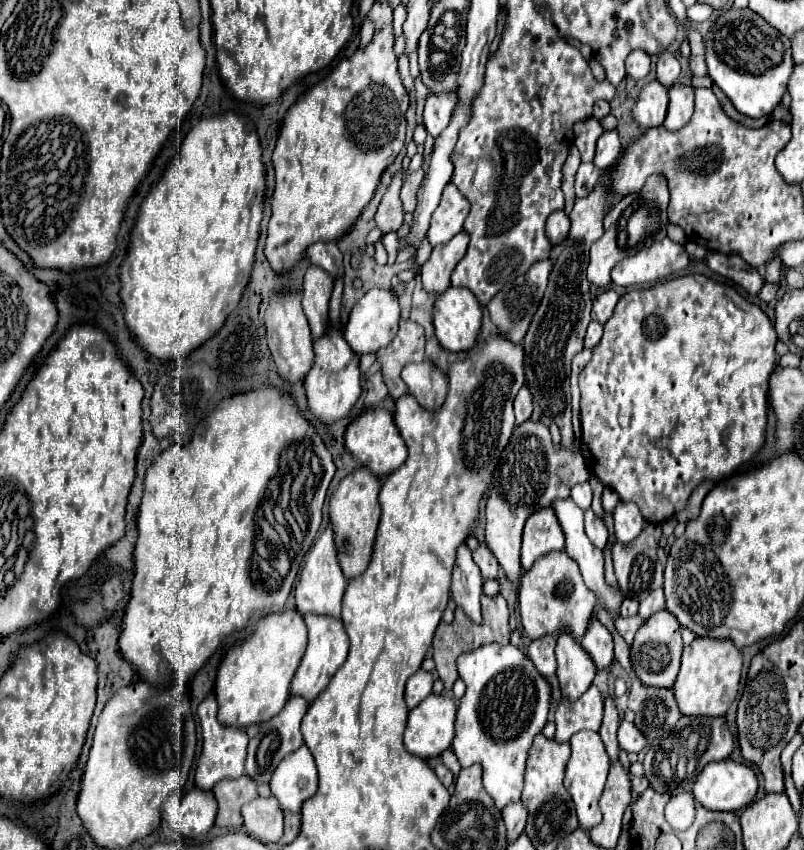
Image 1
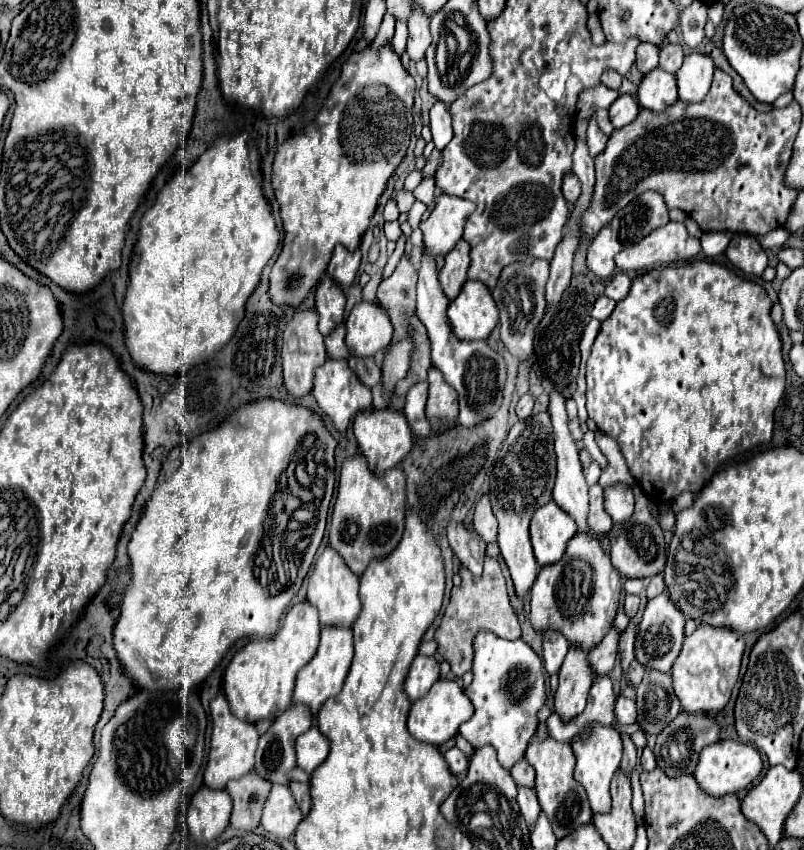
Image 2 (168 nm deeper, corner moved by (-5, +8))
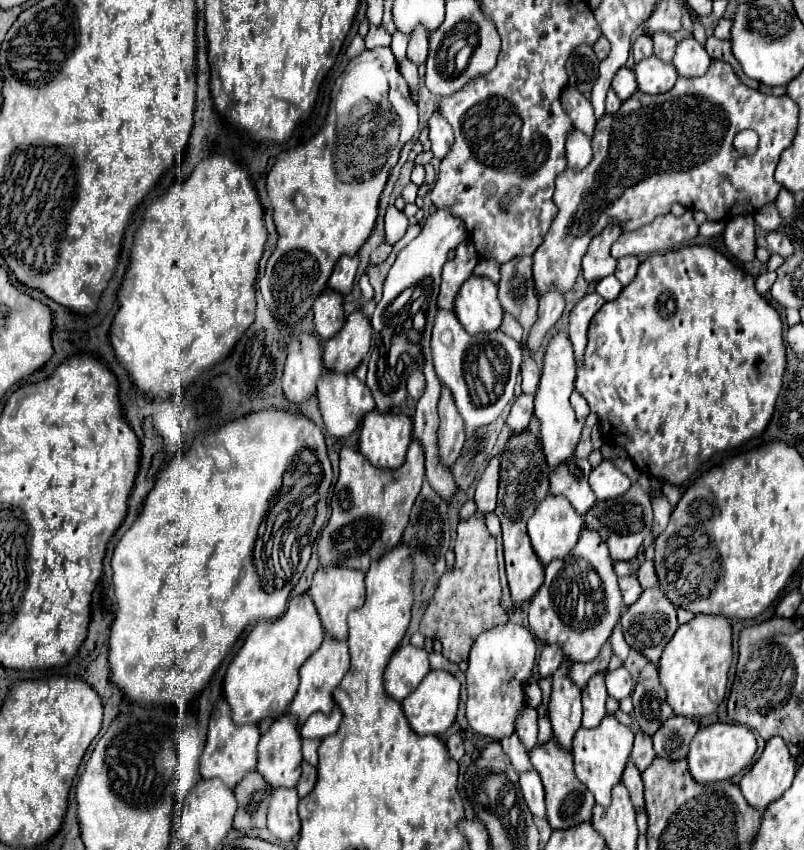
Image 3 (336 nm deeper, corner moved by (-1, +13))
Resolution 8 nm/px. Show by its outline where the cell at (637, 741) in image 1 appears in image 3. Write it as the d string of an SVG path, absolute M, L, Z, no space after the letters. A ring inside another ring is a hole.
M619 666L615 670L607 670L605 684L607 684L607 692L611 696L615 696L617 700L623 700L623 698L631 696L631 692L633 692L633 680L631 680L631 674L627 672L625 666Z

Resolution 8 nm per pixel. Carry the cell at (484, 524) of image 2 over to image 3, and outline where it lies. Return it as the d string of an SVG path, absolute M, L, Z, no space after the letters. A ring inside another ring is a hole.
M501 454L491 458L489 466L481 474L481 480L477 482L475 490L475 502L479 512L493 512L495 510L495 500L497 500L497 480L499 480L499 466L501 466Z

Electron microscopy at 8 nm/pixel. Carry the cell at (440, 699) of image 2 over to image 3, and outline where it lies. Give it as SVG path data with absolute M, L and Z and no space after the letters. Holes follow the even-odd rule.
M431 670L421 680L421 684L401 702L409 726L419 736L427 736L427 734L439 736L439 734L443 734L455 722L457 704L459 704L459 680L445 670Z

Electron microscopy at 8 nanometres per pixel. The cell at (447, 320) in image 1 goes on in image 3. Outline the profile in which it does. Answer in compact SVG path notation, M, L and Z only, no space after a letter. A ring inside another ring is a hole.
M471 276L455 298L455 314L469 334L497 330L503 322L497 284L487 276Z

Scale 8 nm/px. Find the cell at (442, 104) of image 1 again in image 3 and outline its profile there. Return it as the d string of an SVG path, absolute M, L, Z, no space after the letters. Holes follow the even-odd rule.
M435 112L429 118L429 140L431 140L431 152L437 160L443 160L443 156L449 154L453 146L453 128L441 116L441 112Z

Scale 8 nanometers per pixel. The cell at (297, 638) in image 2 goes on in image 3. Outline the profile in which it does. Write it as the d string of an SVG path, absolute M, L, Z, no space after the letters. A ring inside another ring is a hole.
M301 594L301 596L291 598L287 612L279 620L259 620L253 626L253 630L249 632L249 636L247 636L245 644L241 646L241 650L235 654L233 662L227 668L225 680L223 680L223 692L225 692L225 698L231 706L233 722L237 726L243 726L243 724L253 724L253 722L257 724L263 718L283 716L287 712L293 696L297 694L301 664L321 646L323 636L325 636L325 630L323 630L317 608L315 608L309 594Z

